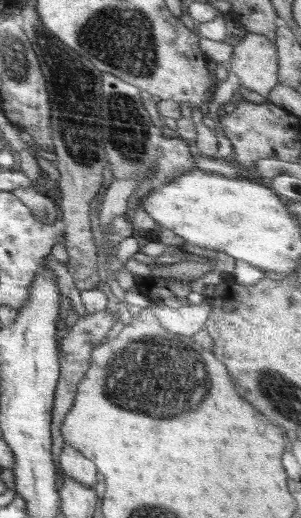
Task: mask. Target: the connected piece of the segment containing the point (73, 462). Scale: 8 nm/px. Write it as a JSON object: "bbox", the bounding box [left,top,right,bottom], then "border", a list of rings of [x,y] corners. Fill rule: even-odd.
{"bbox":[59,445,99,489],"border":[[[71,445],[62,448],[59,458],[60,467],[66,476],[70,476],[83,486],[94,489],[98,483],[96,475],[99,471],[91,459],[84,457],[80,451],[74,449]]]}

